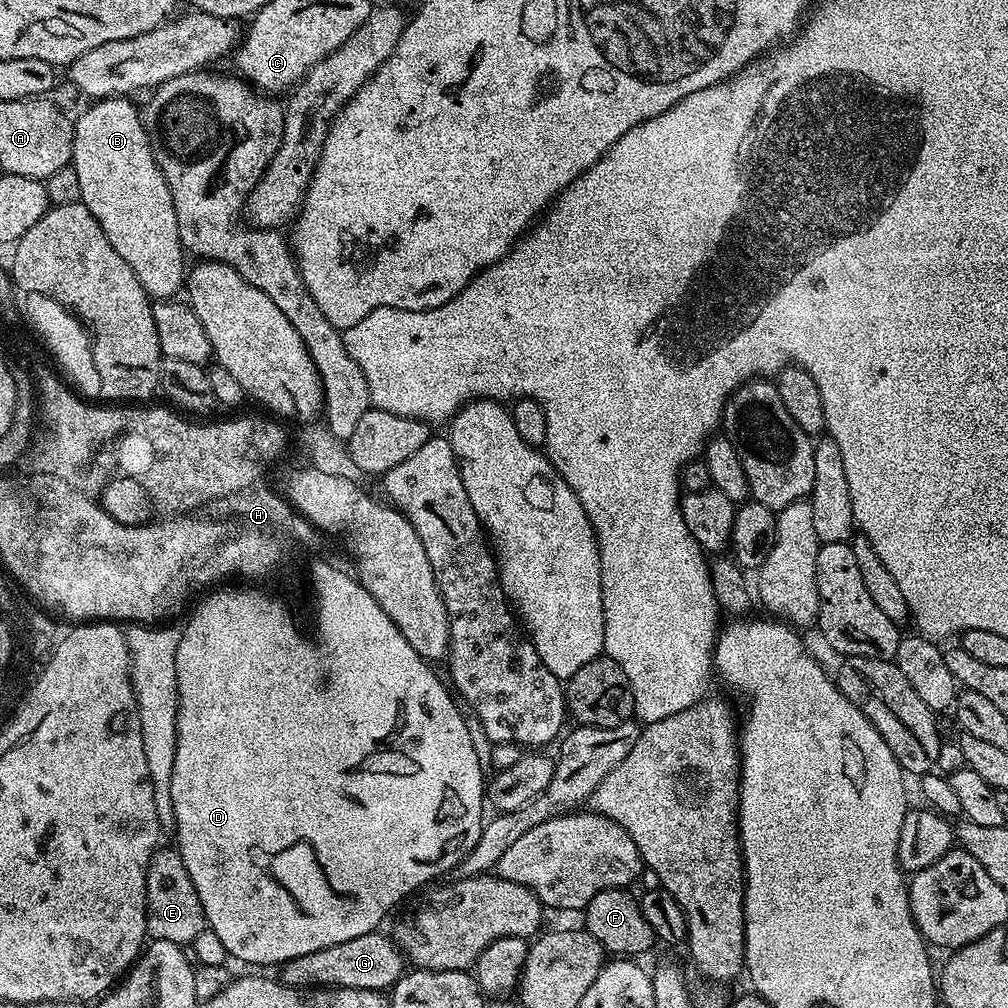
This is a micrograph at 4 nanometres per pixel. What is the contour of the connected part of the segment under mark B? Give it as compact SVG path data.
M114 96L89 103L89 108L74 120L72 130L72 168L78 170L82 185L80 203L85 204L98 218L98 226L110 238L110 246L122 254L126 266L134 270L138 282L148 291L153 301L170 300L181 295L186 284L186 253L180 241L178 218L174 214L174 198L170 186L152 153L152 139L144 128L144 117L131 99Z

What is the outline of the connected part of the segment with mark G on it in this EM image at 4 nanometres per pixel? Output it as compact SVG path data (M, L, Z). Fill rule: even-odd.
M377 930L362 934L362 938L350 938L350 942L338 942L338 946L326 946L326 950L314 950L314 954L302 954L302 958L287 960L279 965L279 979L288 986L335 986L371 992L391 989L404 975L406 965L399 946L382 933Z

